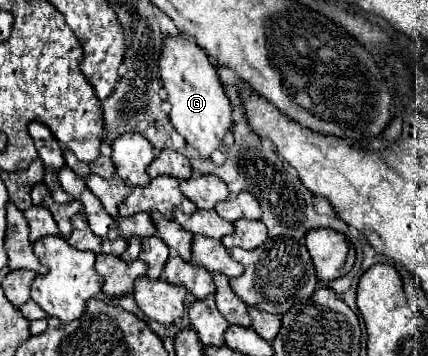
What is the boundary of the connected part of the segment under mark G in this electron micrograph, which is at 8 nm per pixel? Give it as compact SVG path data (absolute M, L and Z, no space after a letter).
M183 36L167 38L163 40L159 72L167 90L167 102L171 104L169 116L175 130L185 136L187 144L191 144L203 158L211 158L211 154L221 148L225 134L233 128L233 120L231 102L225 96L209 56L195 42L189 42Z

